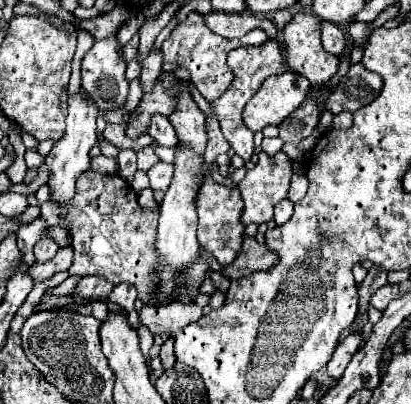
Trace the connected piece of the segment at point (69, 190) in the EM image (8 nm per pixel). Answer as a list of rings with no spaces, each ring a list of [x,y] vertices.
[[[75,94],[69,98],[69,114],[67,114],[67,128],[65,128],[65,136],[61,140],[55,142],[55,146],[51,148],[51,152],[45,156],[45,164],[49,168],[49,180],[47,180],[47,186],[51,190],[51,200],[57,202],[57,204],[69,204],[75,196],[75,182],[77,178],[89,170],[89,162],[91,162],[91,148],[95,144],[99,144],[101,152],[109,158],[115,158],[121,148],[117,148],[115,144],[103,140],[99,142],[97,140],[97,132],[95,132],[95,118],[99,114],[99,108],[97,104],[91,100],[91,98],[85,98],[83,94]]]

